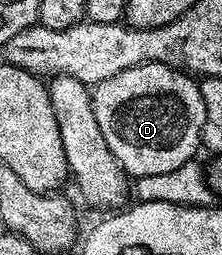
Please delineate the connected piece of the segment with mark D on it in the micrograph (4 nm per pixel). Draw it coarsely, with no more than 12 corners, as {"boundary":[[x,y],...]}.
{"boundary":[[157,61],[98,82],[94,119],[125,174],[196,157],[199,84]]}

